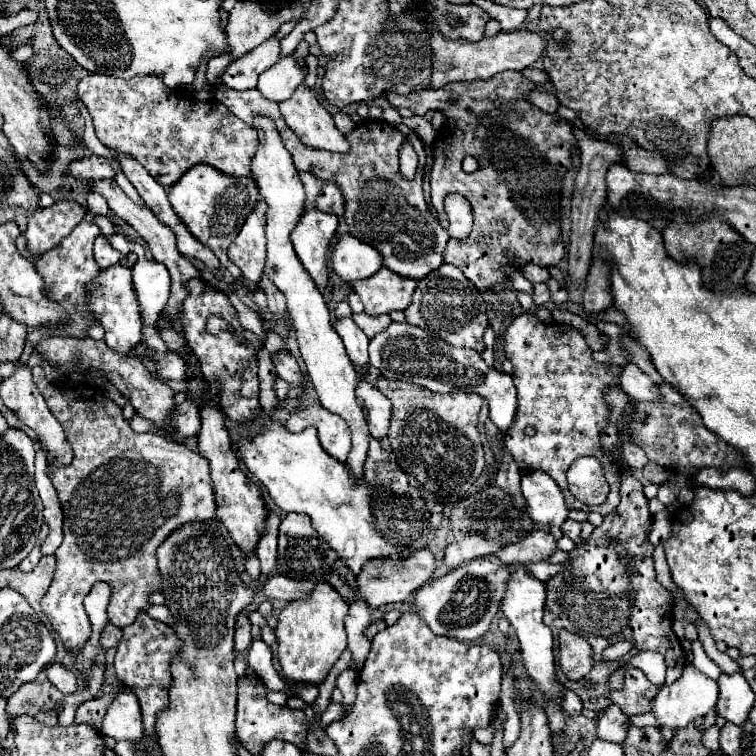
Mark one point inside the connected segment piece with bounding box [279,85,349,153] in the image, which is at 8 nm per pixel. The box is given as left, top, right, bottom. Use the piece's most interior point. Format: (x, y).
(303, 113)

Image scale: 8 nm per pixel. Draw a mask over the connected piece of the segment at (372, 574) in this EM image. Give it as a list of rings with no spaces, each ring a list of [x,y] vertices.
[[[421,549],[421,551],[415,551],[415,553],[409,553],[409,555],[395,555],[393,559],[377,559],[377,561],[371,561],[365,565],[365,569],[361,571],[361,575],[357,575],[357,583],[359,583],[359,589],[353,591],[351,587],[347,587],[337,573],[331,573],[329,577],[329,583],[333,587],[337,587],[339,595],[341,597],[363,597],[367,601],[369,607],[377,609],[377,607],[383,607],[383,605],[389,605],[389,603],[397,603],[397,601],[405,601],[413,591],[417,591],[421,585],[425,585],[433,573],[437,569],[437,559],[435,555],[429,551],[429,549]]]

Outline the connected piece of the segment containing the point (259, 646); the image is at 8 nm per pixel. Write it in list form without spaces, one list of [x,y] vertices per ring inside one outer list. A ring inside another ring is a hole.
[[[261,639],[251,643],[249,653],[247,653],[247,663],[259,675],[259,679],[265,683],[267,689],[271,689],[271,691],[283,691],[285,689],[285,681],[273,669],[271,649]]]

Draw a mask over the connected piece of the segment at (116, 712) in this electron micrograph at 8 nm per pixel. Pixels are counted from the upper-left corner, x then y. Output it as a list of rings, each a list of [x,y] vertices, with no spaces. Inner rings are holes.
[[[121,691],[115,695],[105,719],[103,719],[103,729],[101,729],[103,735],[109,735],[113,737],[115,741],[131,741],[131,743],[137,743],[137,749],[139,749],[139,741],[143,739],[143,721],[141,721],[141,711],[139,711],[139,701],[137,697],[131,693],[131,691]]]

